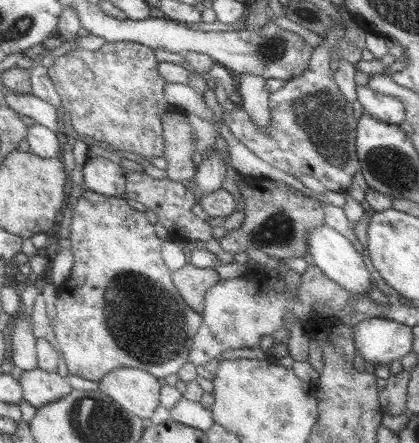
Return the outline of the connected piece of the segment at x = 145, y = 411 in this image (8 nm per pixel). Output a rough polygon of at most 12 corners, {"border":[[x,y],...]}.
{"border":[[121,368],[99,389],[143,419],[162,405],[161,379]]}

